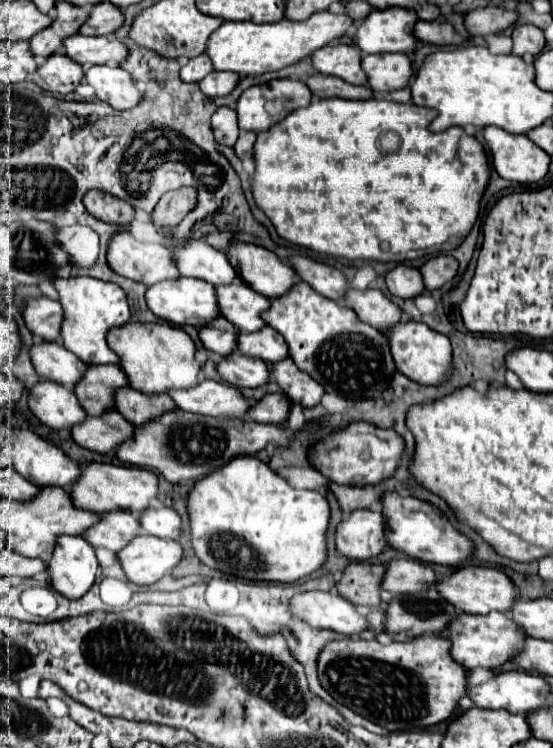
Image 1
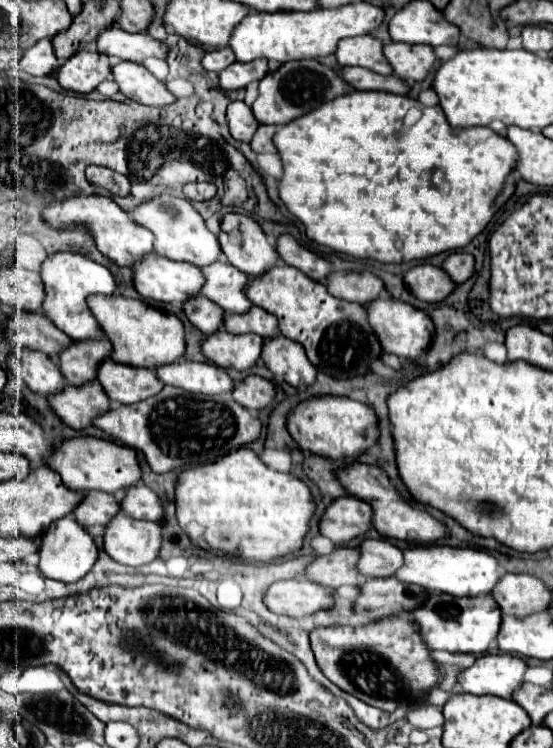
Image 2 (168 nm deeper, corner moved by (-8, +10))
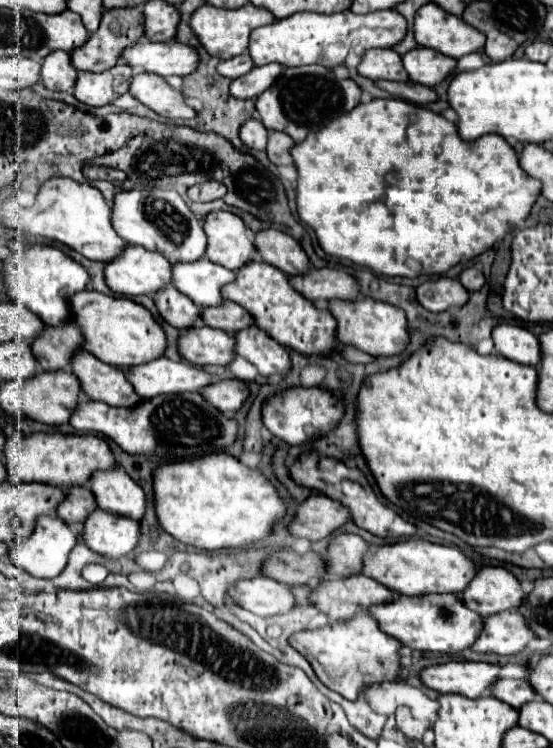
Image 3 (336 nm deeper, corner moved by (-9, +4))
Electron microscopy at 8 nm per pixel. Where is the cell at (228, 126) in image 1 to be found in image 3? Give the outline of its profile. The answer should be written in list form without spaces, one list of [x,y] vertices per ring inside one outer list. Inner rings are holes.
[[[249,118],[243,126],[241,126],[241,140],[247,148],[255,148],[255,150],[265,150],[267,146],[267,128],[261,126],[259,120]]]

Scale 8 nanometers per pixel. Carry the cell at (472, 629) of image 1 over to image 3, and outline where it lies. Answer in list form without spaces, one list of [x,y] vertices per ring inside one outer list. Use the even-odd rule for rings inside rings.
[[[423,594],[413,598],[397,596],[393,598],[393,602],[373,606],[369,614],[377,620],[381,632],[393,636],[411,650],[423,650],[423,652],[445,652],[445,654],[463,652],[477,640],[483,628],[483,620],[479,618],[479,614],[469,610],[459,594]]]

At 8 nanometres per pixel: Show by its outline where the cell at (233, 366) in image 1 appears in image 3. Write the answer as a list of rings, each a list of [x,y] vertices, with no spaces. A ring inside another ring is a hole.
[[[191,326],[177,338],[179,356],[195,366],[205,364],[227,366],[235,358],[233,348],[235,340],[231,334],[213,330],[209,326]]]

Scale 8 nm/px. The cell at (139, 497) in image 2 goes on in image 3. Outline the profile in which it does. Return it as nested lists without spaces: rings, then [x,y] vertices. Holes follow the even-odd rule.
[[[121,466],[117,470],[101,470],[101,474],[93,474],[89,486],[97,498],[97,508],[133,520],[143,518],[145,494]]]

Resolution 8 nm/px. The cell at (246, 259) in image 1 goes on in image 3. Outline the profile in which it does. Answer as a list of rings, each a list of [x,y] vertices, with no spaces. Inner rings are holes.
[[[215,210],[203,218],[203,228],[207,234],[205,256],[211,262],[235,272],[253,258],[253,238],[239,216]]]

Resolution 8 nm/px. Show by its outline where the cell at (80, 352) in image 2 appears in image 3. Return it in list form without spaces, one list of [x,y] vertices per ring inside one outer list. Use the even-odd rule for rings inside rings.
[[[71,322],[69,326],[45,326],[45,334],[31,342],[33,354],[37,354],[37,362],[43,370],[61,370],[69,366],[73,350],[81,348],[83,334]]]

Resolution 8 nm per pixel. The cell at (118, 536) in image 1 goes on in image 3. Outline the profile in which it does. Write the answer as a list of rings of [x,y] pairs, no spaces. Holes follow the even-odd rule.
[[[71,486],[65,490],[65,502],[57,506],[57,516],[67,524],[83,522],[97,508],[93,492],[87,486]]]

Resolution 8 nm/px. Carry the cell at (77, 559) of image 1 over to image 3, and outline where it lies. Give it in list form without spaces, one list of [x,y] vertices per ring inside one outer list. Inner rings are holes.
[[[47,514],[37,518],[37,528],[33,528],[33,534],[29,534],[29,538],[13,540],[13,544],[9,546],[9,556],[15,566],[27,570],[37,578],[55,578],[65,568],[69,550],[75,546],[75,542],[77,536],[69,530],[69,526],[61,522],[61,518],[57,518],[55,514]]]

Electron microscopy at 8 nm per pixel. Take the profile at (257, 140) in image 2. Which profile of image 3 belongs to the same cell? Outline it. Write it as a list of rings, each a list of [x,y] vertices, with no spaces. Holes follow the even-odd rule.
[[[271,132],[269,134],[269,144],[267,144],[267,154],[269,160],[277,166],[283,164],[293,164],[293,158],[289,154],[289,150],[295,146],[293,138],[289,138],[285,132]]]

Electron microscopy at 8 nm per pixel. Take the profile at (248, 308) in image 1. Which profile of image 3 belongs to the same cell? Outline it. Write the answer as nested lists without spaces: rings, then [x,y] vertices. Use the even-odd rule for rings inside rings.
[[[205,256],[197,262],[177,262],[173,266],[173,286],[189,296],[197,306],[219,306],[221,286],[235,280],[235,272],[213,264]]]

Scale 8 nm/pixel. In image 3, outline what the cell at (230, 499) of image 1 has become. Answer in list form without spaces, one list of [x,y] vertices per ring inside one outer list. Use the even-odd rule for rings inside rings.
[[[227,452],[205,458],[159,464],[153,472],[155,514],[163,530],[183,544],[199,550],[249,546],[271,532],[275,518],[283,516],[285,502],[259,470],[247,468]]]

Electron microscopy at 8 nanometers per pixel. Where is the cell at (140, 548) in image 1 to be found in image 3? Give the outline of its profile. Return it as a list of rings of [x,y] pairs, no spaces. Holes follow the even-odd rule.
[[[95,508],[83,522],[83,542],[101,556],[121,558],[137,546],[139,524],[131,518],[117,518],[117,514]]]

